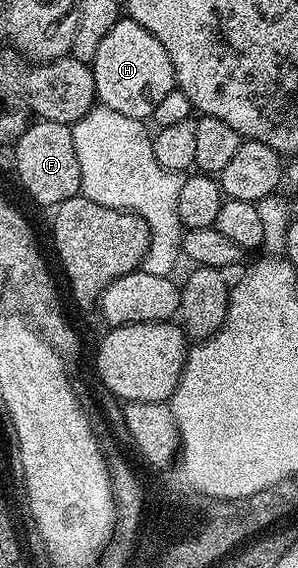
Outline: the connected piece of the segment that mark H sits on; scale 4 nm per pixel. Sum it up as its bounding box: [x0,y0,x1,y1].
[90,16,176,119]

